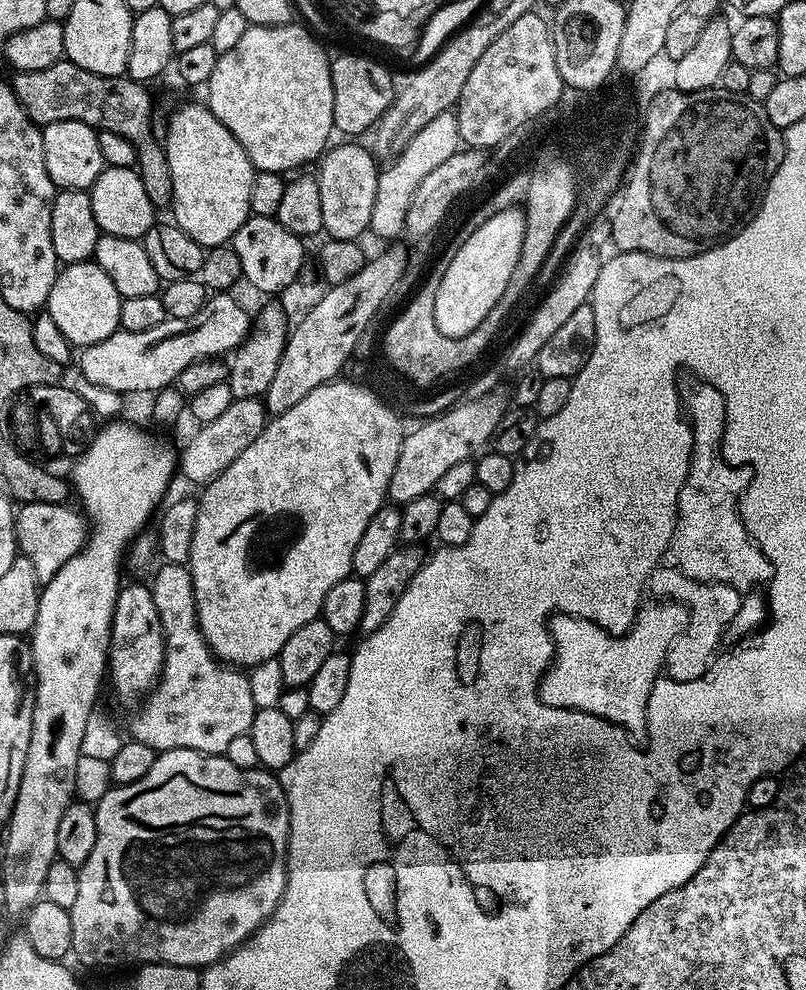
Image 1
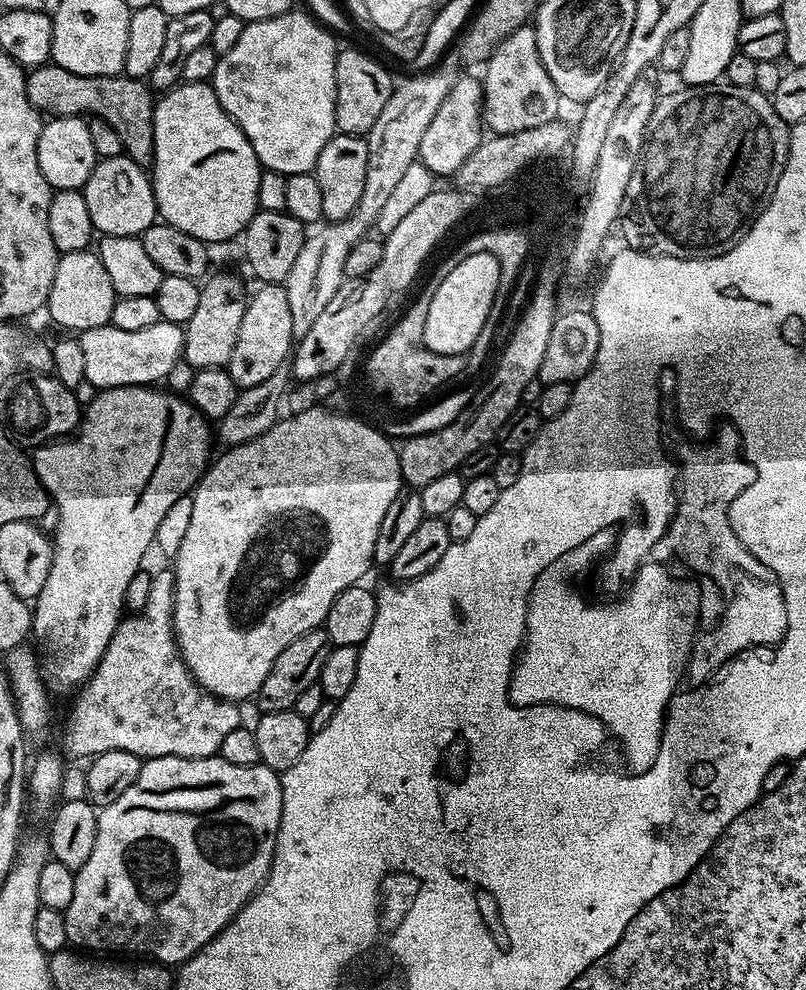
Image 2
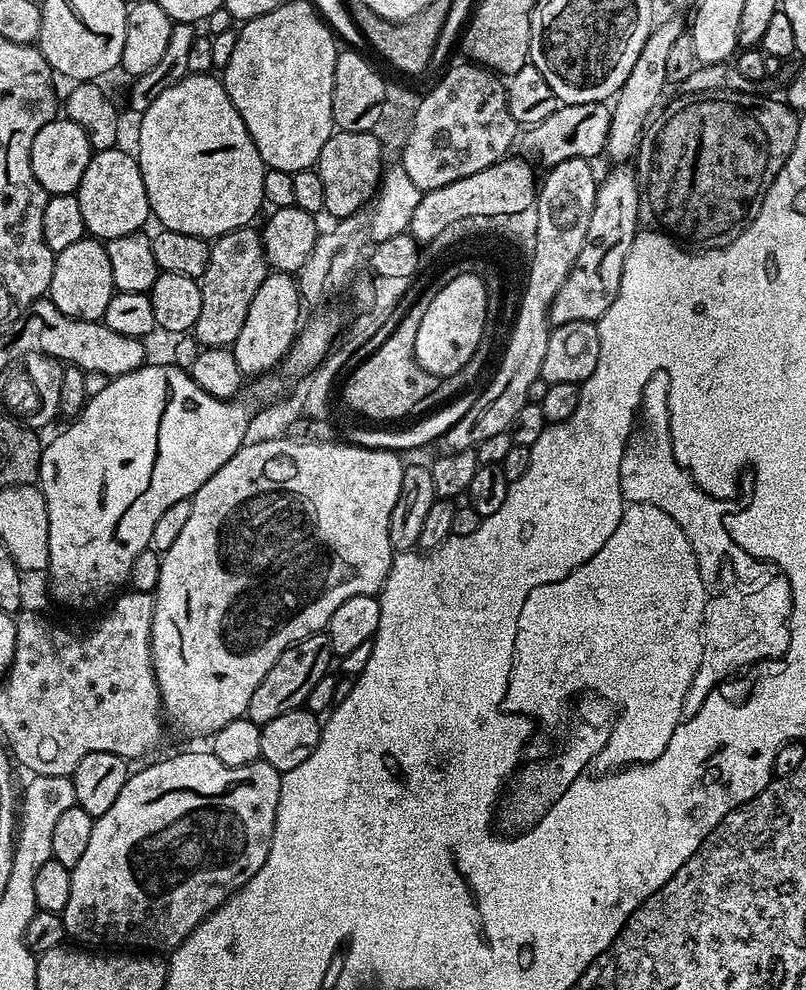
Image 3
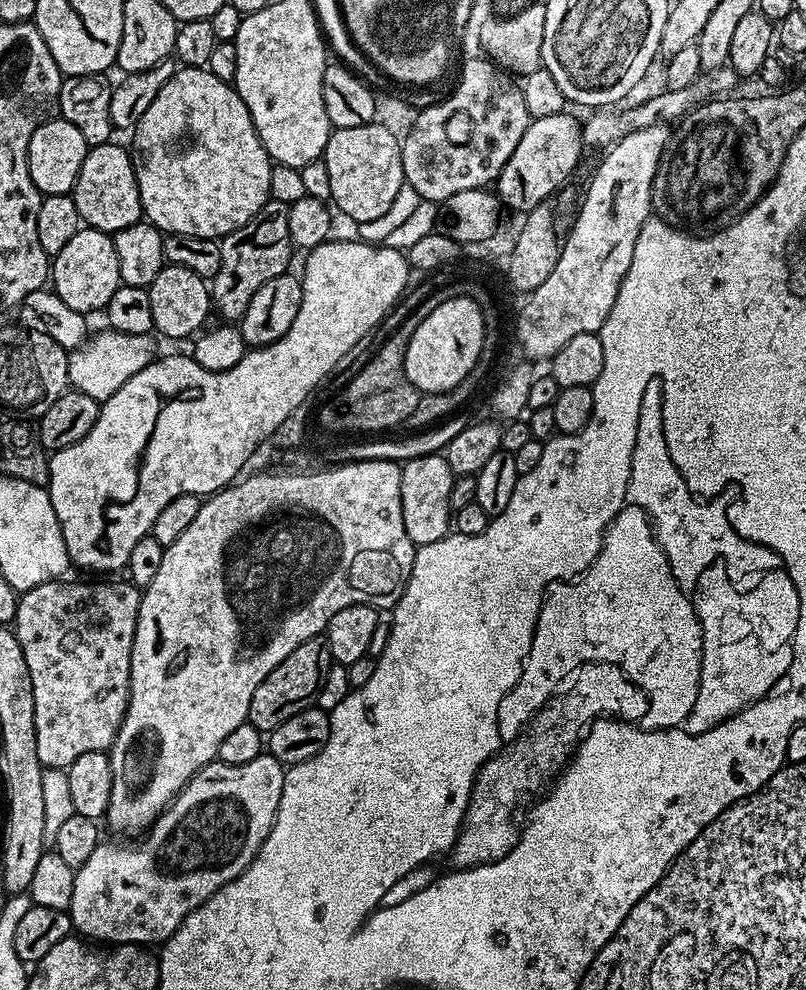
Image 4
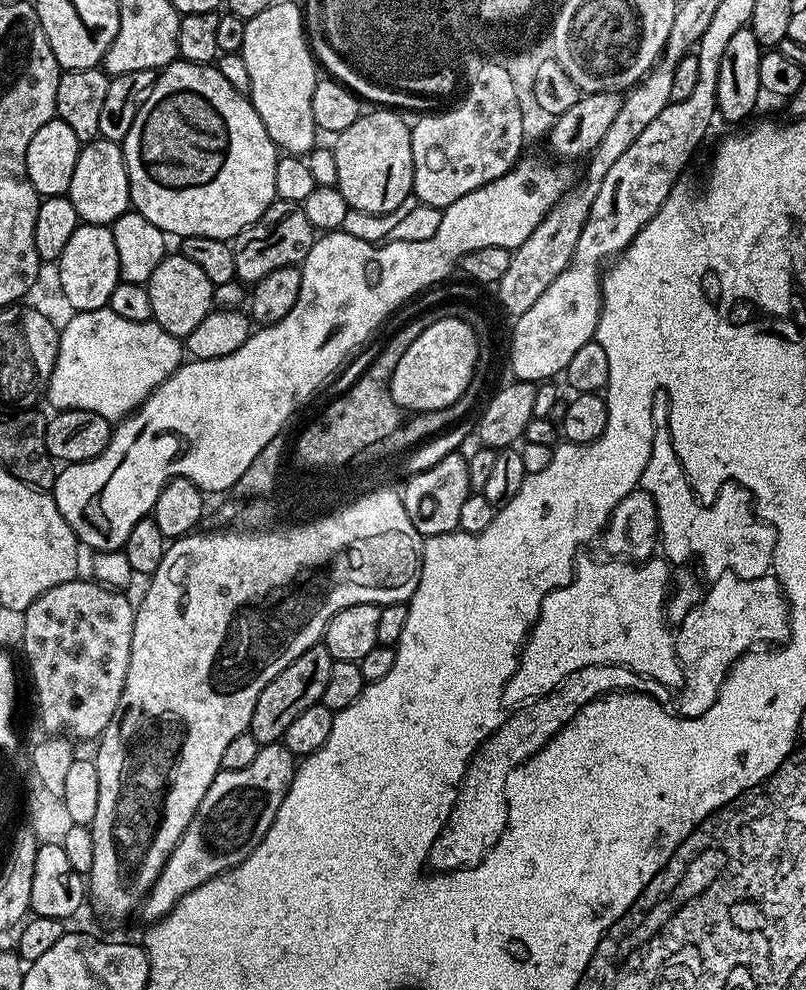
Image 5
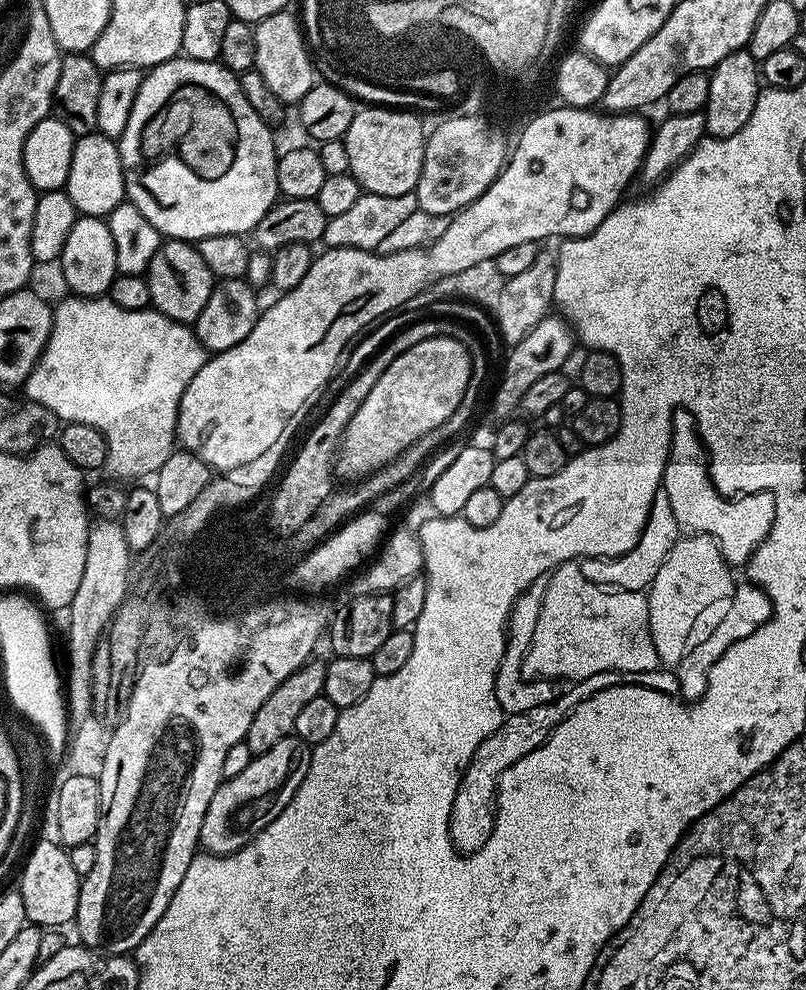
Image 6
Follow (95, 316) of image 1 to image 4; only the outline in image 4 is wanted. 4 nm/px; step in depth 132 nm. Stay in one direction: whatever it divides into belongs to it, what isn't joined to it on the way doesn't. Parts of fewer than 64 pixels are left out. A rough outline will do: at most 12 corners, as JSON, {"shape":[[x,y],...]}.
{"shape":[[81,226],[50,260],[70,306],[107,309],[121,286],[107,232]]}

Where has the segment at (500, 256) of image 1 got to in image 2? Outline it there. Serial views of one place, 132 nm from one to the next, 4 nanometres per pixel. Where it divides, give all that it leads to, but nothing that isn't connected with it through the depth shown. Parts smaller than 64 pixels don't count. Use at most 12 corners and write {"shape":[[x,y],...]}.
{"shape":[[492,253],[470,254],[426,310],[424,345],[464,356],[498,294]]}

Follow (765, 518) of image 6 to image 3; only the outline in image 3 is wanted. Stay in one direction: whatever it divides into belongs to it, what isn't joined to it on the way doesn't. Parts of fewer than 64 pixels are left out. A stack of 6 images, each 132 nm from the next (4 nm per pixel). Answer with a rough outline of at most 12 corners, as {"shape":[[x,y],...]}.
{"shape":[[670,378],[642,390],[620,463],[621,496],[653,504],[686,534],[705,582],[763,582],[773,565],[726,530],[678,466]]}

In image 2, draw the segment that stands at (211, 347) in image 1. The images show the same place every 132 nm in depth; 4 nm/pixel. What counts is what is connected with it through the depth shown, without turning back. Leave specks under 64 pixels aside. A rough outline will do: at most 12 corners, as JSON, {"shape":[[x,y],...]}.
{"shape":[[184,330],[79,333],[97,390],[156,386],[184,355]]}

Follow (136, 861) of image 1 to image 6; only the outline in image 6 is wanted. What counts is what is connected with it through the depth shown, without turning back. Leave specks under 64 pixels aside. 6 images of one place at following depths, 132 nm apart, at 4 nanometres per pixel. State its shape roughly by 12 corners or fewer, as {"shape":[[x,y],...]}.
{"shape":[[294,734],[221,782],[199,847],[229,856],[251,842],[306,778]]}

